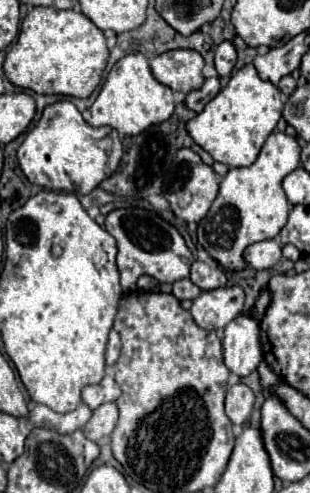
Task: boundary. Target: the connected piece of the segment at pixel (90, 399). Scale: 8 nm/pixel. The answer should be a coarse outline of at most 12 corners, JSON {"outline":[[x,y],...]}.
{"outline":[[112,376],[82,388],[82,402],[92,410],[120,398]]}

